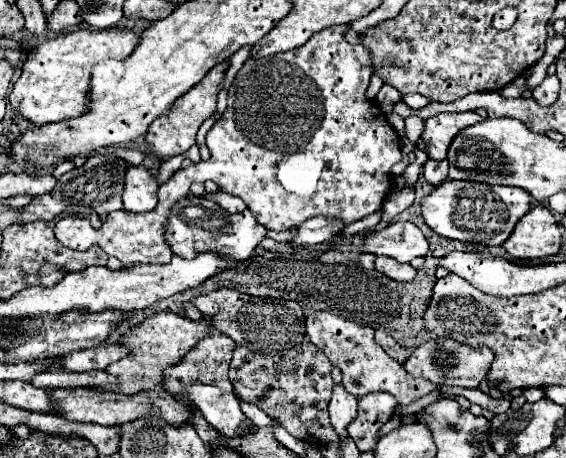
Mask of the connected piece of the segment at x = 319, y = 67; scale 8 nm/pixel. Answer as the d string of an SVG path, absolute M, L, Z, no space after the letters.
M348 24L332 26L314 34L300 48L246 60L228 88L226 112L206 134L210 160L176 171L160 186L160 202L152 212L110 212L98 230L94 230L86 218L66 216L54 226L56 238L64 246L80 252L98 246L108 252L108 256L116 256L122 264L164 264L172 258L172 250L164 240L164 220L172 204L187 197L192 182L204 183L206 180L216 182L222 192L242 198L254 218L264 228L276 232L290 230L294 224L302 224L312 216L328 216L352 224L380 210L384 198L392 192L388 170L402 160L400 136L392 130L380 106L366 98L366 88L372 76L370 56L364 46L354 46L344 40L346 28Z

